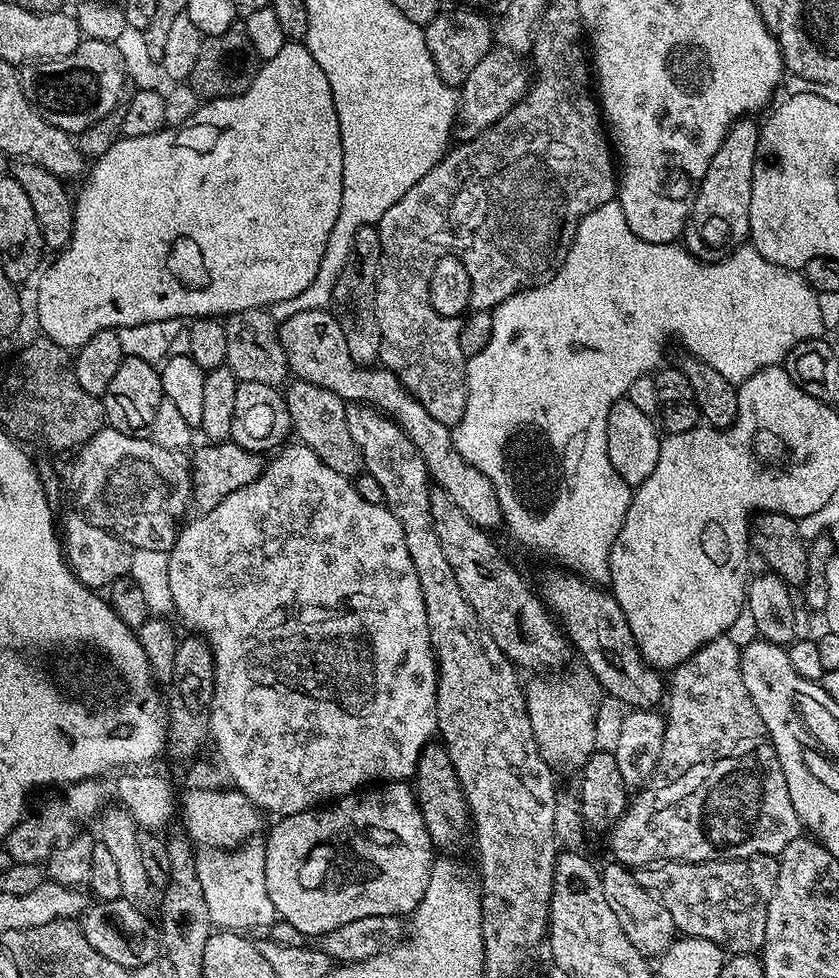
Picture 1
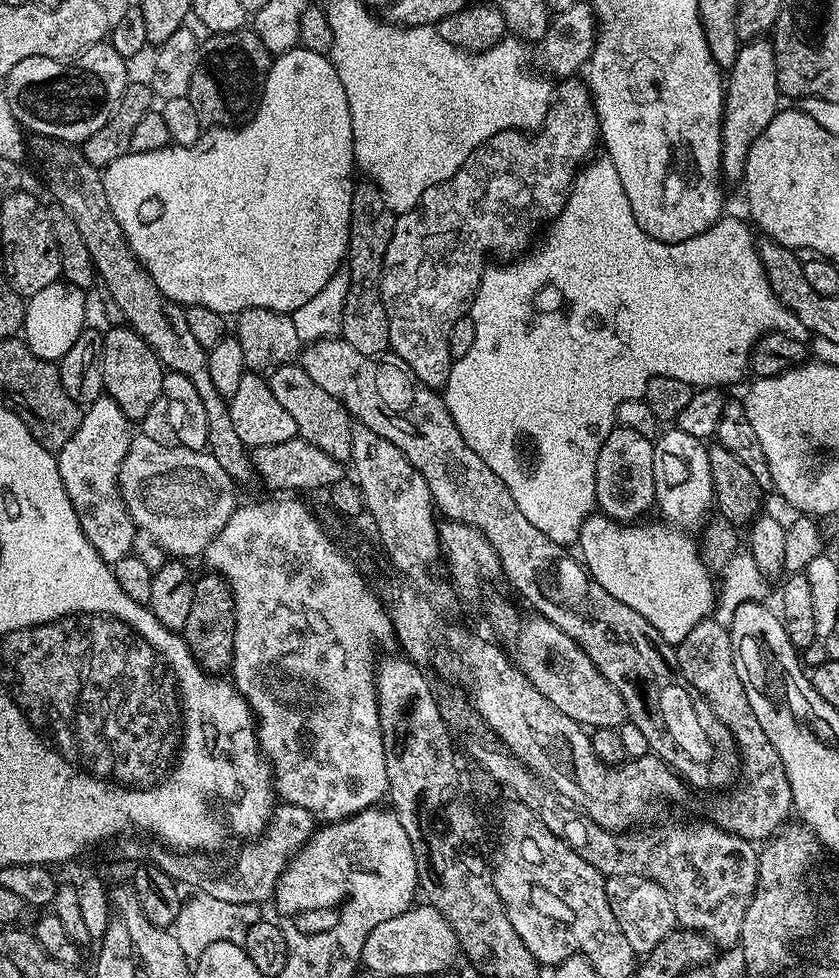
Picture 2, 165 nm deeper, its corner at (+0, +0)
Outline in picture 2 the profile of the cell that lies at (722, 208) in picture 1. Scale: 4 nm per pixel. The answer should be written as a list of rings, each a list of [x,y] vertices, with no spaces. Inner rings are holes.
[[[764,38],[741,43],[726,72],[724,118],[720,125],[720,171],[725,181],[743,181],[750,146],[776,117],[776,96],[776,52],[771,43]]]

